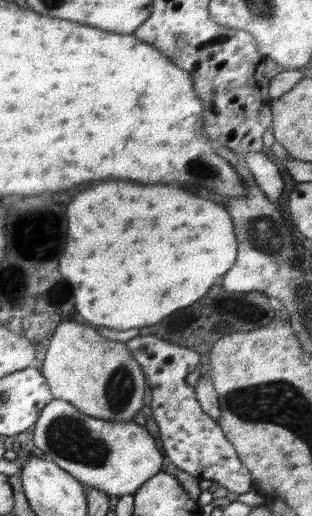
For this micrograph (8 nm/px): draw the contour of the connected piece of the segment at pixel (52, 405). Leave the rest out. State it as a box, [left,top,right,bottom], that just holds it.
[28,398,168,496]

